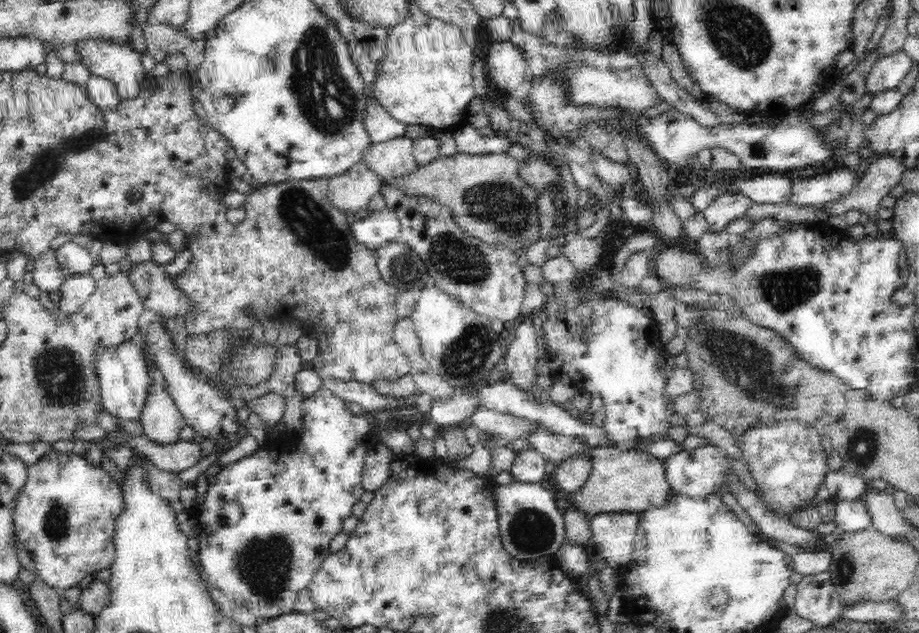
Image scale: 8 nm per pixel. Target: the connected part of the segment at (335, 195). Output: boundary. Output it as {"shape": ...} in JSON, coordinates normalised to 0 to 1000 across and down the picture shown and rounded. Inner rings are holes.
{"shape":[[[390,254],[382,267],[358,281],[357,313],[361,324],[381,344],[395,346],[402,338],[400,318],[412,305],[417,283],[406,273],[396,254]]]}

